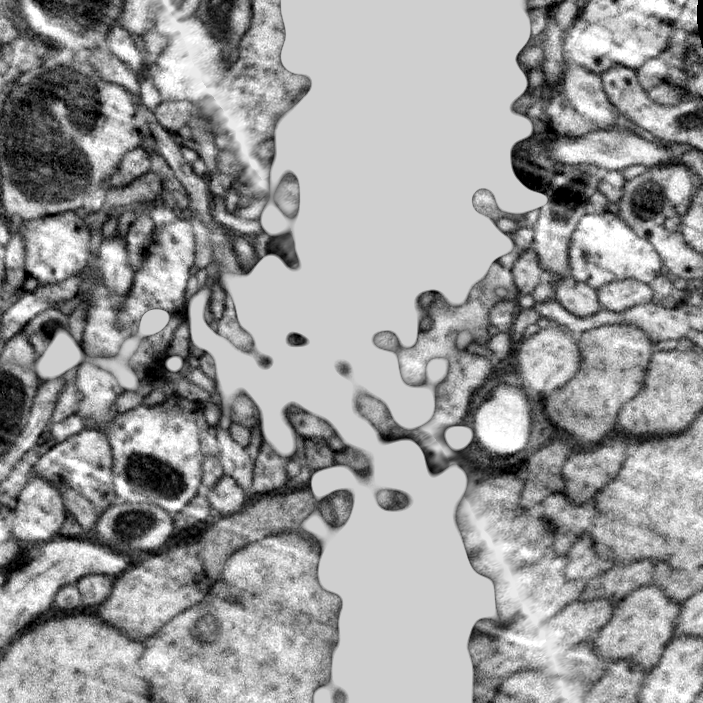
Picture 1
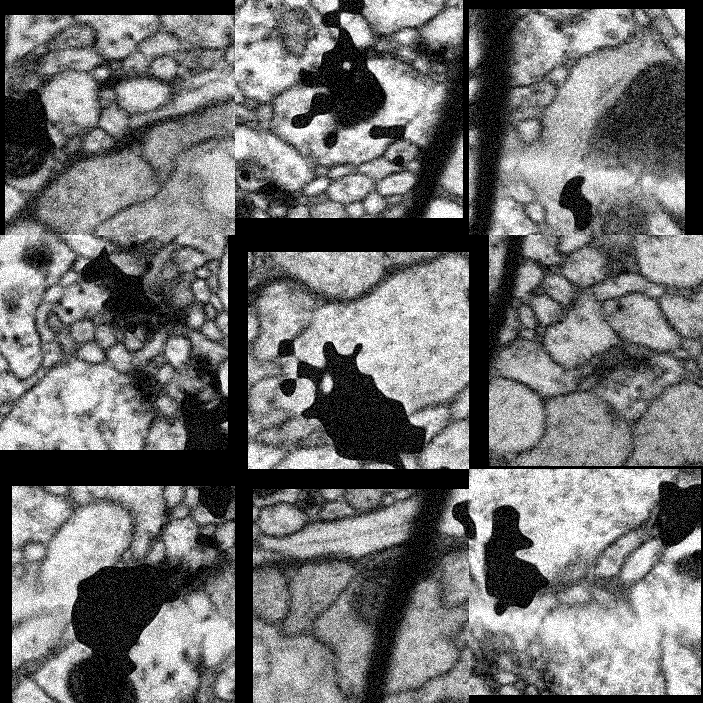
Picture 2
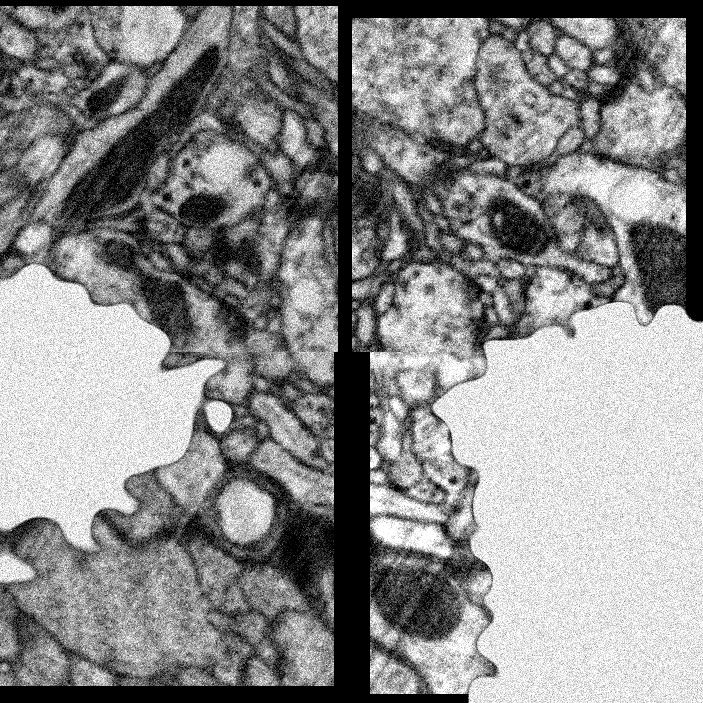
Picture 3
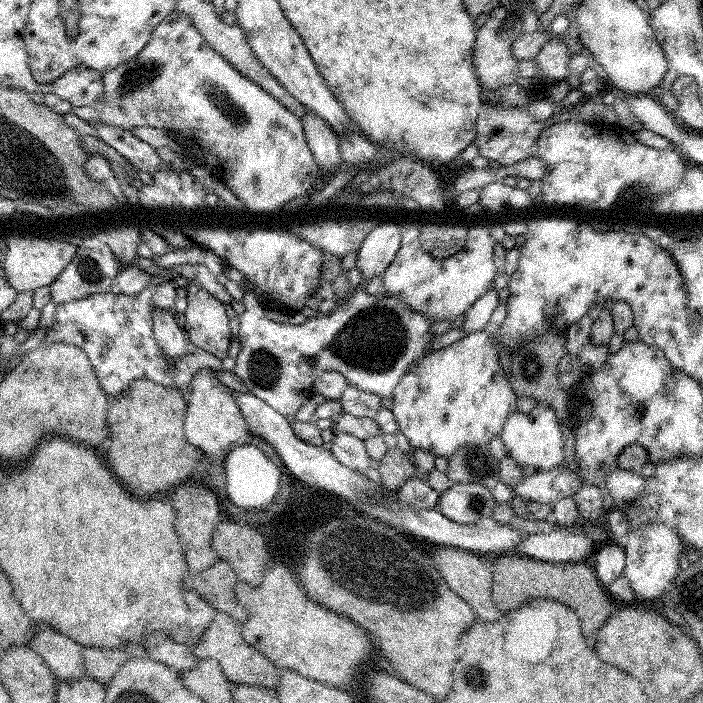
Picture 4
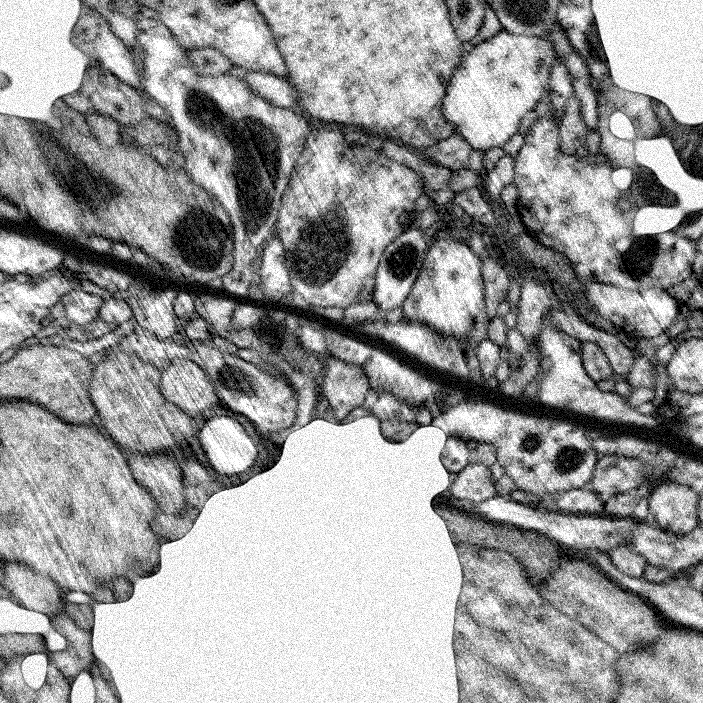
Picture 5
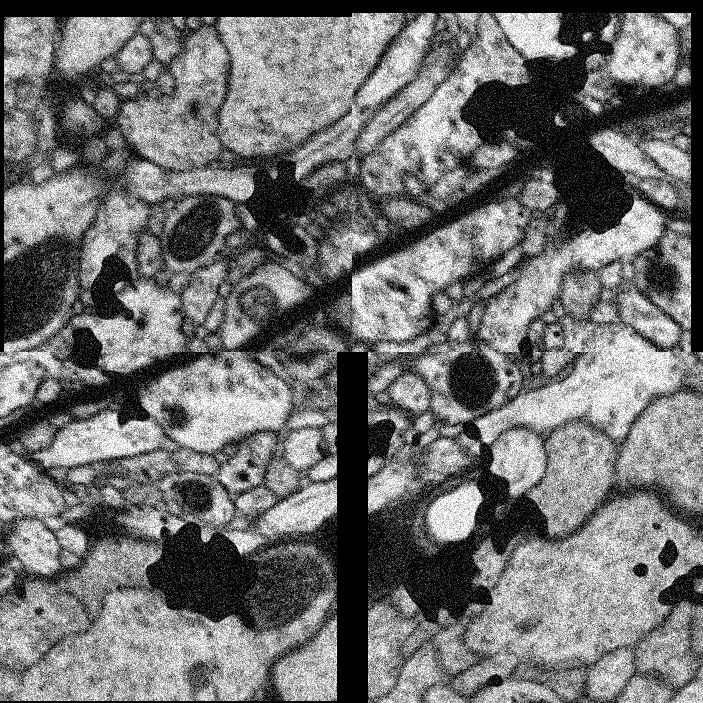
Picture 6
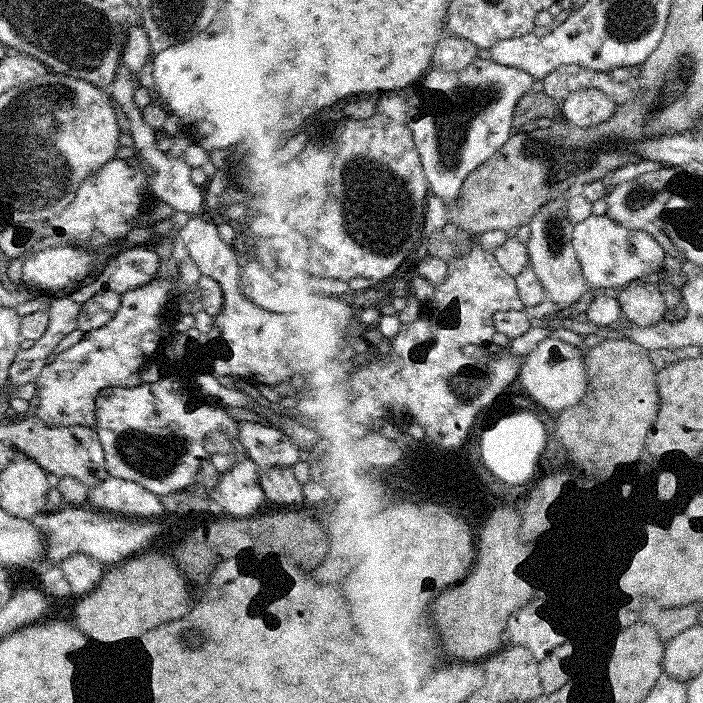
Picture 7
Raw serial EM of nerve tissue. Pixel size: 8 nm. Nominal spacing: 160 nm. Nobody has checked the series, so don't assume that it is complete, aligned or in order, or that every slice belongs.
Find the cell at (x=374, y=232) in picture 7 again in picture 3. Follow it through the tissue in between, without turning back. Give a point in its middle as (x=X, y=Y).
(x=356, y=251)

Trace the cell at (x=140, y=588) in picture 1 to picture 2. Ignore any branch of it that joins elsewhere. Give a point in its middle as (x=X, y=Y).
(x=96, y=189)

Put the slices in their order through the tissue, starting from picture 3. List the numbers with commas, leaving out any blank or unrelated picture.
3, 6, 4, 2, 5, 7, 1

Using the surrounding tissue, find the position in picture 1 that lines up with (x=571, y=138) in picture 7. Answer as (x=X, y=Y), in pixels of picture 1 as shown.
(x=572, y=140)

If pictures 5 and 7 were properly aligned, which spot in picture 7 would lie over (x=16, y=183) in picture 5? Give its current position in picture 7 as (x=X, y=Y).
(x=674, y=148)

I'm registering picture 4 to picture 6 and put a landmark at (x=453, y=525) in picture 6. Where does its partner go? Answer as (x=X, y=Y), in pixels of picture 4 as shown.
(x=261, y=504)

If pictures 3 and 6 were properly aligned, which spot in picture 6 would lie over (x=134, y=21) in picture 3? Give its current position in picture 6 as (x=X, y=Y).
(x=550, y=36)

